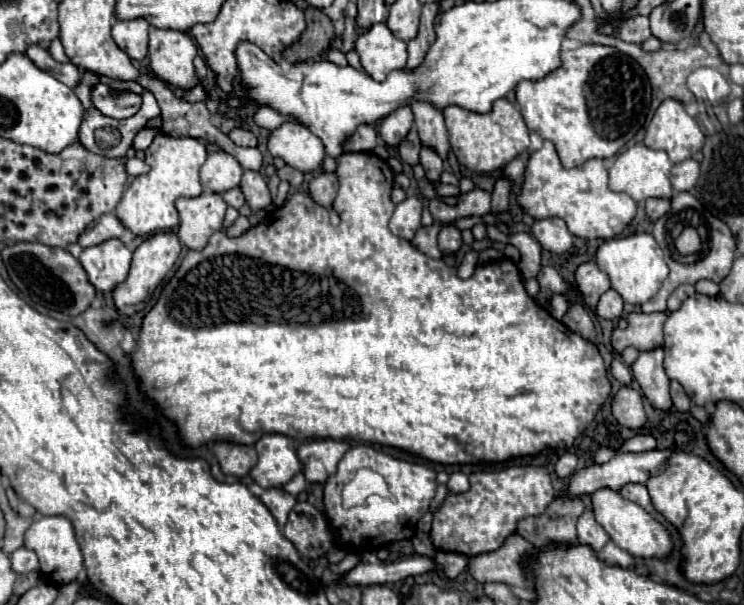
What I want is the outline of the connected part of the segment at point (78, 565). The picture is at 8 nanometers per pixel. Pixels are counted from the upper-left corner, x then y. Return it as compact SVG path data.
M43 516L39 520L35 520L29 530L25 532L25 548L37 552L39 562L41 562L41 574L51 576L53 578L47 582L53 582L55 586L63 586L71 580L75 580L79 576L79 570L83 568L83 556L81 556L81 548L75 540L75 532L73 532L73 524L69 518L65 516Z

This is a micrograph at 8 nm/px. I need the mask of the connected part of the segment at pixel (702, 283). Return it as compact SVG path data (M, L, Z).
M699 280L695 284L695 290L699 294L707 294L707 296L717 296L719 294L719 286L715 282L711 282L711 280Z

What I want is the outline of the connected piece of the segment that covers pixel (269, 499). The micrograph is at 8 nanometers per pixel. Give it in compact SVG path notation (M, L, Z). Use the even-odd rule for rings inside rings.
M269 488L269 490L265 490L265 492L261 494L261 502L269 508L269 512L271 512L273 518L277 520L279 528L283 528L285 522L287 522L287 514L289 514L289 510L295 506L297 498L291 496L289 492L281 490L281 488Z

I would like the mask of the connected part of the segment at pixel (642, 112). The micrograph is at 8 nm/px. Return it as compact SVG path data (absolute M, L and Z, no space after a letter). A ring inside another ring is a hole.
M583 44L577 50L561 52L559 68L555 68L537 82L519 82L515 94L527 128L537 132L543 140L551 140L555 144L565 168L581 166L591 158L615 156L645 124L651 104L651 86L639 64L617 48L601 44Z

